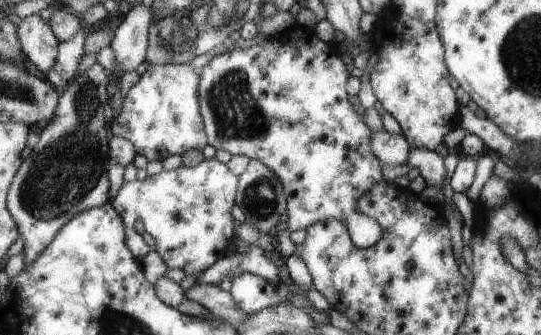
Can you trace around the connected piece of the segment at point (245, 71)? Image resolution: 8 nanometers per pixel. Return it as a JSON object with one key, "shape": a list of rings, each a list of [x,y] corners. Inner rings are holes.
{"shape":[[[292,26],[289,30],[275,33],[265,37],[259,43],[248,43],[245,48],[236,45],[233,50],[227,50],[224,54],[213,56],[208,64],[200,69],[198,98],[199,113],[202,114],[202,124],[207,134],[207,145],[211,145],[215,151],[221,149],[230,155],[244,155],[249,159],[259,160],[270,172],[273,172],[281,182],[282,192],[285,194],[287,215],[287,232],[305,230],[315,224],[317,220],[329,220],[335,218],[341,224],[345,224],[349,230],[350,240],[356,248],[368,248],[379,240],[382,228],[379,224],[357,211],[359,198],[377,182],[383,182],[381,162],[374,156],[370,149],[371,128],[367,128],[367,120],[356,112],[355,104],[351,104],[351,96],[347,95],[347,80],[351,80],[351,68],[347,68],[347,60],[343,60],[343,52],[335,42],[325,43],[317,38],[316,34],[304,32],[300,26]]]}

